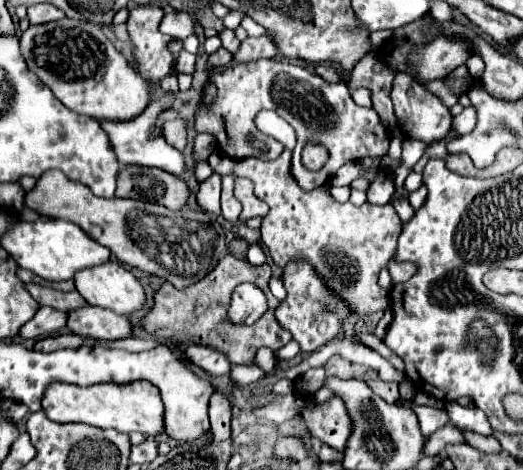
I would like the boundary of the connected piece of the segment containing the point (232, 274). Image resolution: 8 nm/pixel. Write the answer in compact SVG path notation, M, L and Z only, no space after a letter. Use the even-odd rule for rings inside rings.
M225 255L219 261L219 265L207 277L197 281L195 285L189 285L189 287L177 291L173 285L163 283L155 291L153 307L145 313L145 317L141 319L141 325L149 335L153 335L159 341L161 339L173 339L173 341L179 341L179 343L195 343L195 345L213 347L213 349L225 353L231 363L251 365L253 353L259 347L269 347L269 349L277 351L291 341L289 333L285 333L285 329L281 329L277 325L277 319L273 317L273 309L277 307L277 299L267 289L269 277L271 277L271 269L269 269L267 263L255 267L255 265L243 261L235 255ZM243 281L253 281L255 285L259 285L261 291L265 293L267 301L269 301L269 315L259 317L251 327L225 323L225 307L229 303L229 297L231 297L233 289Z

